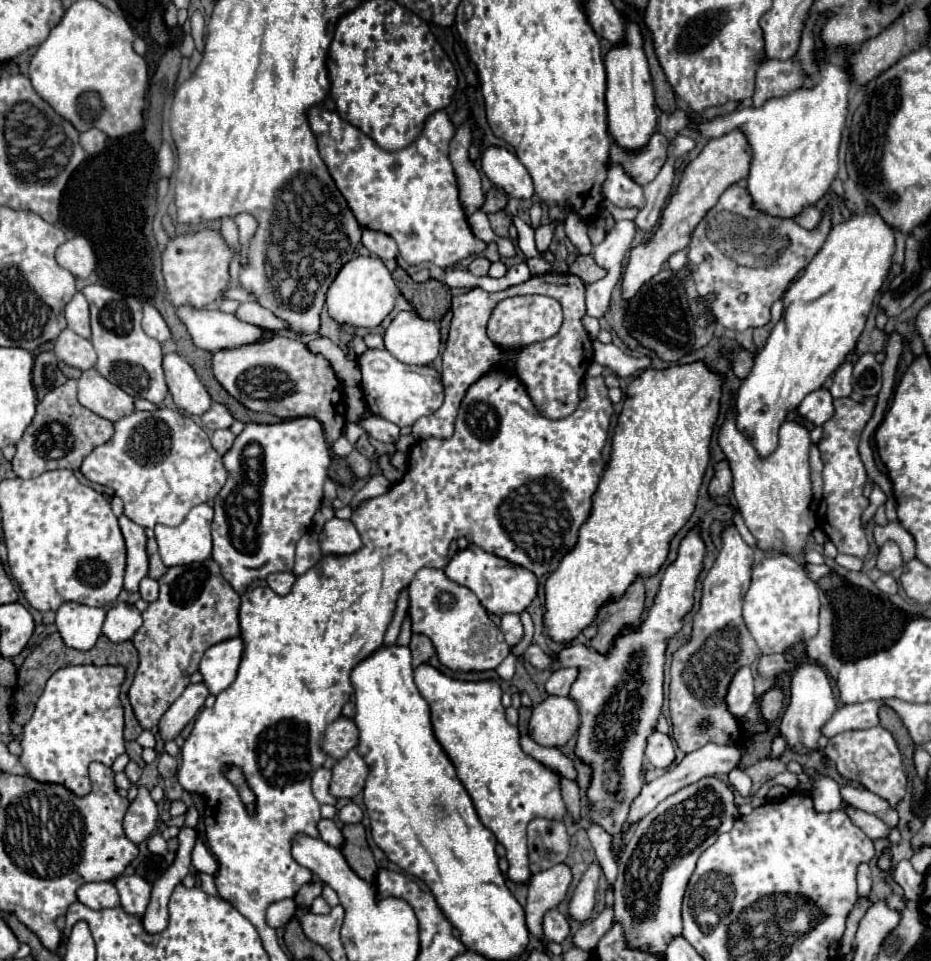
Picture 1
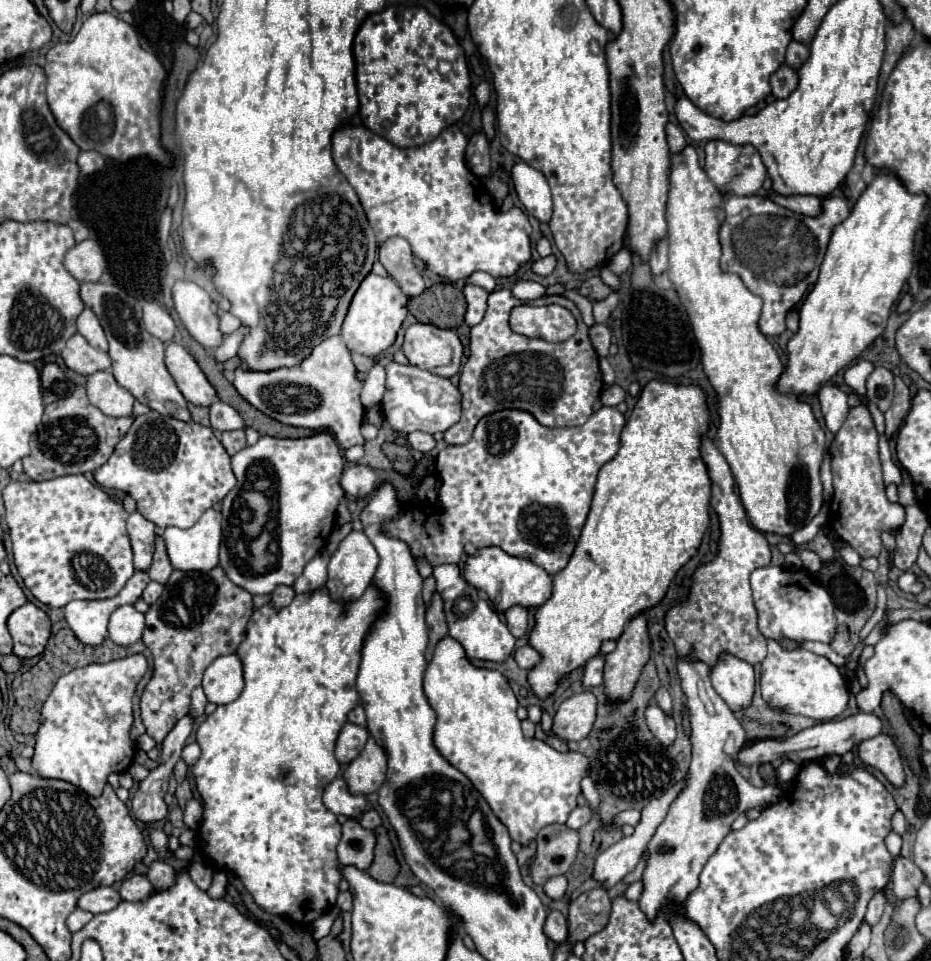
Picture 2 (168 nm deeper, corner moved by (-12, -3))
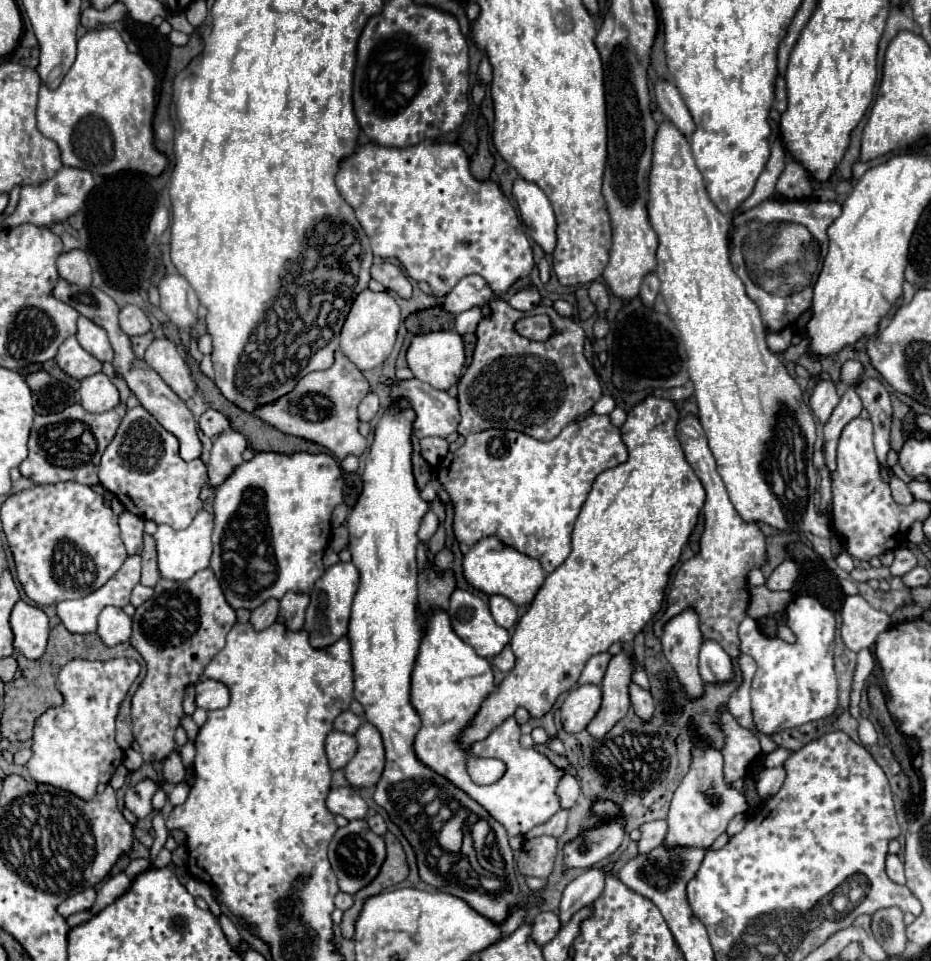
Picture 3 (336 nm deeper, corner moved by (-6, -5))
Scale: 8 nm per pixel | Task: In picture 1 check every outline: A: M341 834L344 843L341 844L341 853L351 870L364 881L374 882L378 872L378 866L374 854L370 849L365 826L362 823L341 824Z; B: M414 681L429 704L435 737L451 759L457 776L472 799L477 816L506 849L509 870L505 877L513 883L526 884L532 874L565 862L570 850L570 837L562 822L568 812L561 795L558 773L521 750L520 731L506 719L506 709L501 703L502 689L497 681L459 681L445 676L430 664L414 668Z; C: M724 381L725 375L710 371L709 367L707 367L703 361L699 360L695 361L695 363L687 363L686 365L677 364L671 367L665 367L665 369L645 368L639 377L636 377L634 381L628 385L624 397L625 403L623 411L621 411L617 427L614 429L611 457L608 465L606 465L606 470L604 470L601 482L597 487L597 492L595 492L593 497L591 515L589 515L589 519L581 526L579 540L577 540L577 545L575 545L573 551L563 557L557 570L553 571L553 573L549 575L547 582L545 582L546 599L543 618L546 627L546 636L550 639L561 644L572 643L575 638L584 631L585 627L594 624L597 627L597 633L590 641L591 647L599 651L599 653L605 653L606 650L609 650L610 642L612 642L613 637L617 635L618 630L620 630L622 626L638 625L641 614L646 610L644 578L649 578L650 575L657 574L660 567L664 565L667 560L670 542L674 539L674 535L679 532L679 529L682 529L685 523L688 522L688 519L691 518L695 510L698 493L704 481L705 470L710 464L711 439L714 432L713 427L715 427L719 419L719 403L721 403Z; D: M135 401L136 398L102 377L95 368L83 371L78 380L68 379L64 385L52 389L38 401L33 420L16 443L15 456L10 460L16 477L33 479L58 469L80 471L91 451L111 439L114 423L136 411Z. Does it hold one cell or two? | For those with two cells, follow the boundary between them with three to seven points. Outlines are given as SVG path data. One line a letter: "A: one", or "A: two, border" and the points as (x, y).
A: one
B: two, border (561, 821), (537, 817), (527, 825), (527, 859), (531, 874)
C: two, border (643, 578), (639, 574), (619, 597), (607, 600), (596, 611), (593, 619), (594, 623)
D: two, border (78, 380), (76, 398), (84, 406), (96, 414), (107, 418), (113, 424)

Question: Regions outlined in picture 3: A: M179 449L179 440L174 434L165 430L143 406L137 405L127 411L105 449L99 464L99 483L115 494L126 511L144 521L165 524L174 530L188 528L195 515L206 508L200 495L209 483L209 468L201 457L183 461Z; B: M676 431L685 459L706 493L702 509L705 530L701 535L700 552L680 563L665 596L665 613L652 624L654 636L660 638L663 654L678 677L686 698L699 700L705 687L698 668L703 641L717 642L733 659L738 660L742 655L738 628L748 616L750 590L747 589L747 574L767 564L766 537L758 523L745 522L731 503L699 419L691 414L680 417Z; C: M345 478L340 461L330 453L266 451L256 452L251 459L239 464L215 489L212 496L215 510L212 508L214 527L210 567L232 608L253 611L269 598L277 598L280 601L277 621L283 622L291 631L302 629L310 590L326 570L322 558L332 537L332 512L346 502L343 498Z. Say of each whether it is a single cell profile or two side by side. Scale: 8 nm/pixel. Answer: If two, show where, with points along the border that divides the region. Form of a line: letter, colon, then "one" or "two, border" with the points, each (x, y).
A: one
B: two, border (660, 639), (663, 627), (677, 613), (690, 608), (698, 618), (699, 631), (704, 639)
C: two, border (309, 593), (290, 590), (280, 600)

